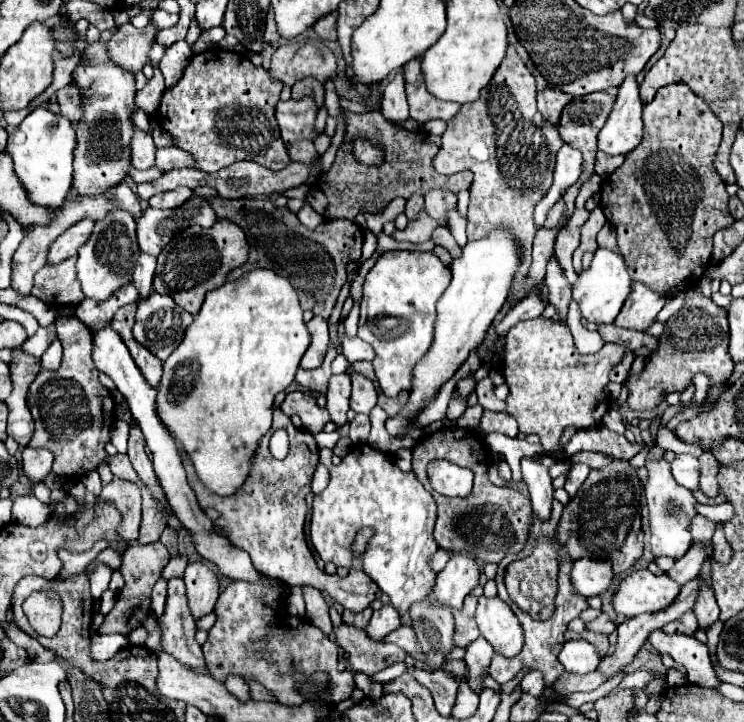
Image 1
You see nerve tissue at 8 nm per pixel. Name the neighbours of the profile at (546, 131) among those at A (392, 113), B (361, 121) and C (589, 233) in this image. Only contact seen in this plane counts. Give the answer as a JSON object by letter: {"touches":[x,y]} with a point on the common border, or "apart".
{"A":"apart","B":{"touches":[472,175]},"C":"apart"}

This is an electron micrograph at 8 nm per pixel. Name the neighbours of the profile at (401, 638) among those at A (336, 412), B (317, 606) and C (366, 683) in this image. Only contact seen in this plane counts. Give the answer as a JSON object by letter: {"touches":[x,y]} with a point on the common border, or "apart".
{"A":"apart","B":"apart","C":"apart"}

